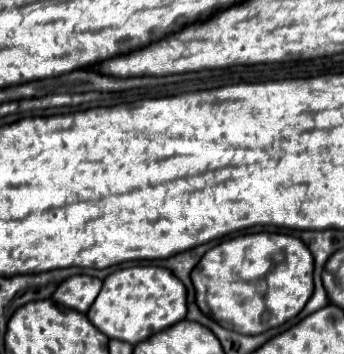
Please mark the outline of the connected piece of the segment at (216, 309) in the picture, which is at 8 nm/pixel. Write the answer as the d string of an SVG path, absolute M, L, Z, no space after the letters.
M242 234L208 250L192 270L198 308L222 328L262 334L294 318L312 296L314 258L308 246L286 234Z

